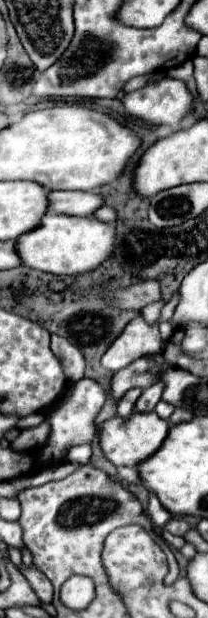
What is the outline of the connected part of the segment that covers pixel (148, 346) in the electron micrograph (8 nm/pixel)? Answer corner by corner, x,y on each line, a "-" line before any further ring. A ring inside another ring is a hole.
137,315
125,331
109,345
105,355
101,357
101,365
107,371
121,371
125,365
133,363
133,359
143,357
145,353
161,353
165,341
159,337
157,325
151,327
145,323
141,315

